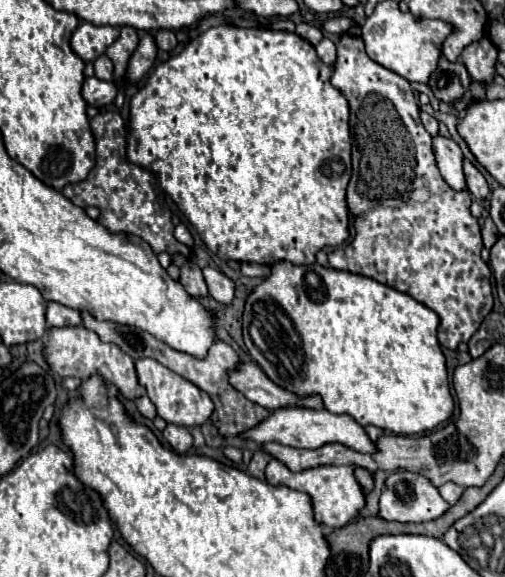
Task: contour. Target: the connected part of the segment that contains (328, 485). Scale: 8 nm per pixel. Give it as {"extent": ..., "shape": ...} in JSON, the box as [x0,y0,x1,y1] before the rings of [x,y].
{"extent":[266,460,366,528],"shape":[[[270,460],[266,466],[266,482],[268,484],[282,484],[292,490],[306,492],[312,498],[312,508],[314,508],[314,518],[318,524],[326,524],[330,528],[346,526],[346,522],[352,522],[362,506],[366,504],[366,496],[362,494],[362,488],[358,486],[358,480],[354,478],[354,468],[352,466],[316,466],[310,470],[302,472],[290,472],[282,462]]]}

